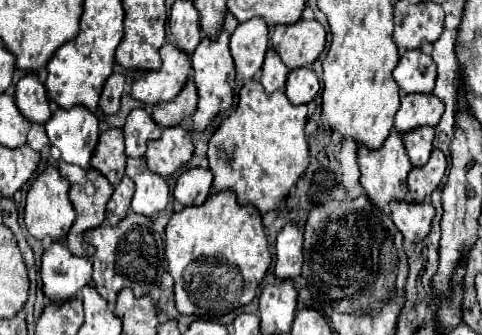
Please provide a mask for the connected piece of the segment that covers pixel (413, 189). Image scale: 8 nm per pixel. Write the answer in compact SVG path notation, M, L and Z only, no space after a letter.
M434 150L428 164L412 168L408 174L408 194L412 202L424 202L442 182L446 172L446 158L440 150Z

